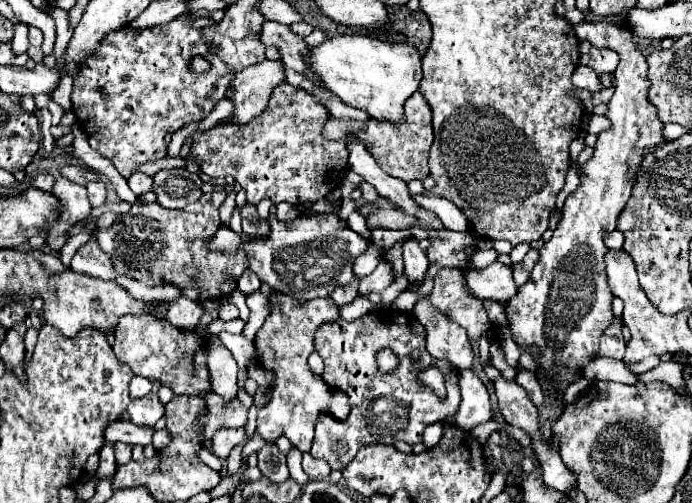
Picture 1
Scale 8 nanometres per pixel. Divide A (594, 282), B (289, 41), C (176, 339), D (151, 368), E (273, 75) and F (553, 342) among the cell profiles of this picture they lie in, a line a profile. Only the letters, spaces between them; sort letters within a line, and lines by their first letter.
A F
B
C D
E

